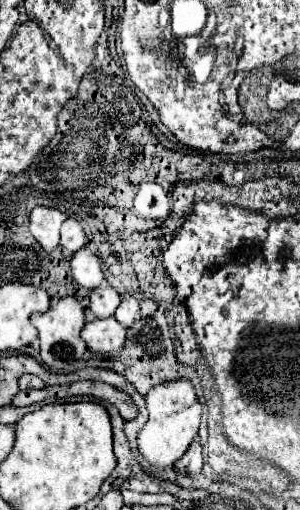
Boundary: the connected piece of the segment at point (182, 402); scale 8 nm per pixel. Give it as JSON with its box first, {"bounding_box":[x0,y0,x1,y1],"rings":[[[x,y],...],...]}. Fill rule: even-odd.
{"bounding_box":[137,377,201,467],"rings":[[[187,377],[165,381],[151,387],[149,393],[145,395],[145,401],[149,409],[149,421],[145,423],[145,427],[137,437],[139,451],[151,465],[157,465],[157,467],[175,465],[175,461],[181,459],[181,455],[187,451],[187,445],[197,437],[201,403],[197,399],[195,387]]]}

